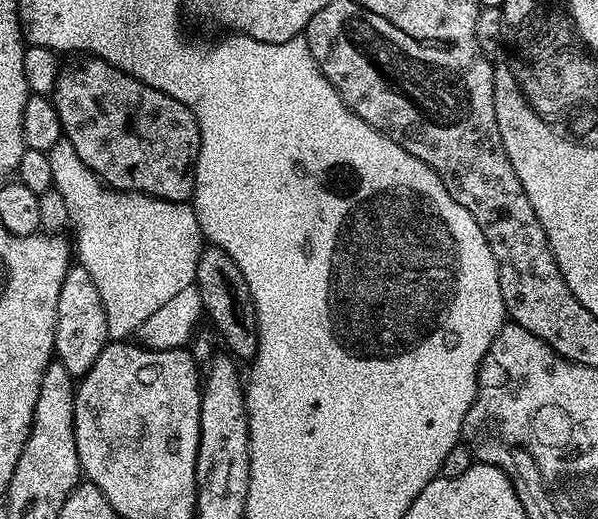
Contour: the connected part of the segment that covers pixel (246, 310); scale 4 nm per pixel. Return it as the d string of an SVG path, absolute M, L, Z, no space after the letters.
M217 246L204 248L196 267L194 284L200 295L202 310L207 311L218 335L225 340L226 347L230 349L226 350L242 362L252 362L257 353L257 316L247 279L243 279L243 271L235 267L235 259Z

